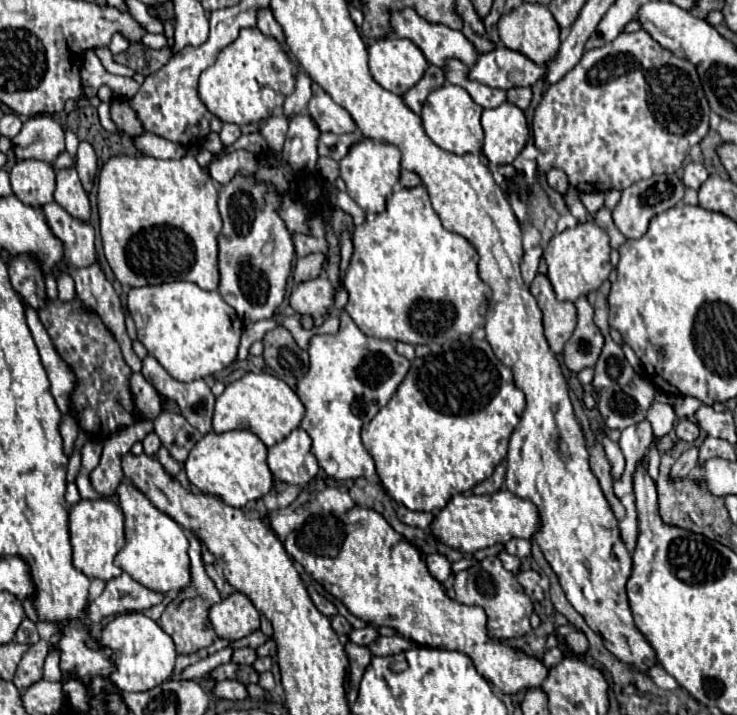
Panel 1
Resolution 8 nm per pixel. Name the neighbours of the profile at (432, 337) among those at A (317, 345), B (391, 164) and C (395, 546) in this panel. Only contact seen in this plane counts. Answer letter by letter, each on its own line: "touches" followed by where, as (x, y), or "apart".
A: touches (365, 333)
B: touches (386, 200)
C: apart

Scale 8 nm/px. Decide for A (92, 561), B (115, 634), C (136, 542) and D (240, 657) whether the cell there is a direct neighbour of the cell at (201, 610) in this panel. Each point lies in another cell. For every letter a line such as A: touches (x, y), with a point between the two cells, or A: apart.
A: apart
B: touches (168, 635)
C: touches (189, 561)
D: apart

